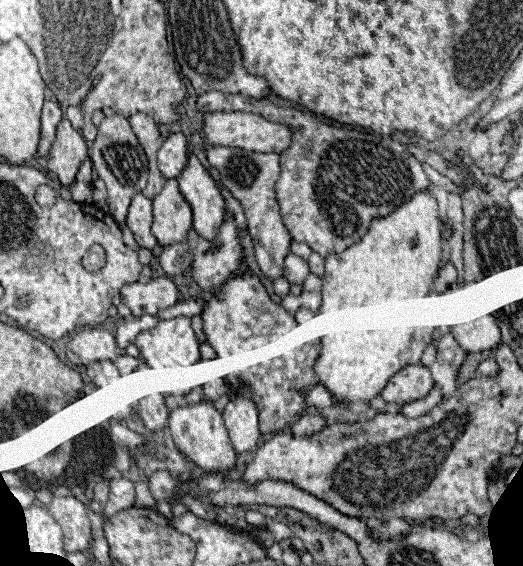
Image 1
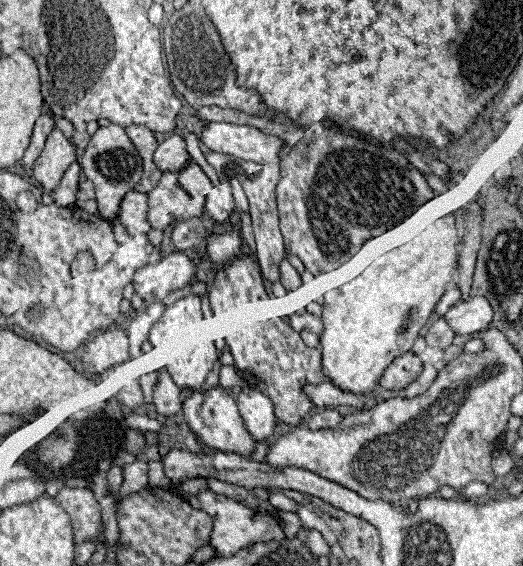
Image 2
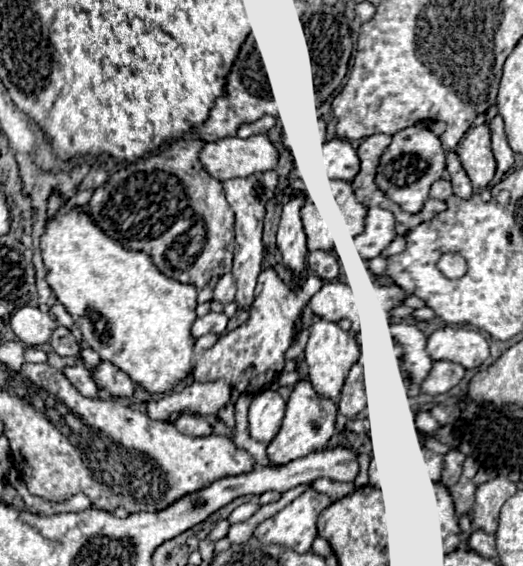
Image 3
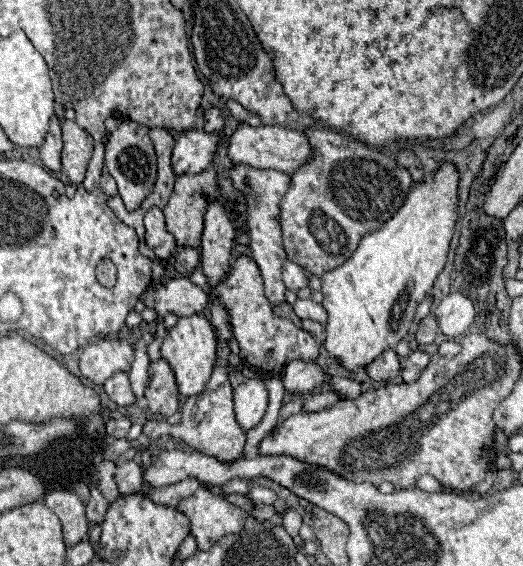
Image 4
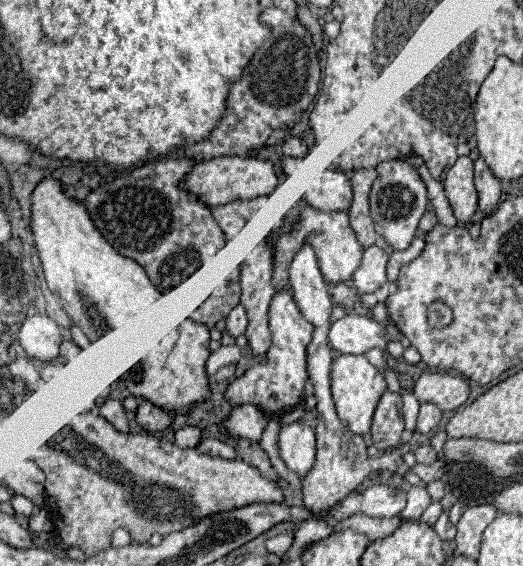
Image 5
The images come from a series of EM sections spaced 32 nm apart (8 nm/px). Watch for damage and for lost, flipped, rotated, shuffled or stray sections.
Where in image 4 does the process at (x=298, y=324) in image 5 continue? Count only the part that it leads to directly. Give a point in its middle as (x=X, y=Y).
(x=268, y=343)

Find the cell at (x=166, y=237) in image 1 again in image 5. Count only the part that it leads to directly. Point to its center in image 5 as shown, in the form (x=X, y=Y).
(x=337, y=253)

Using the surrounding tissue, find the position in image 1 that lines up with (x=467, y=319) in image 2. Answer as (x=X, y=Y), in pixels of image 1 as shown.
(x=476, y=335)

